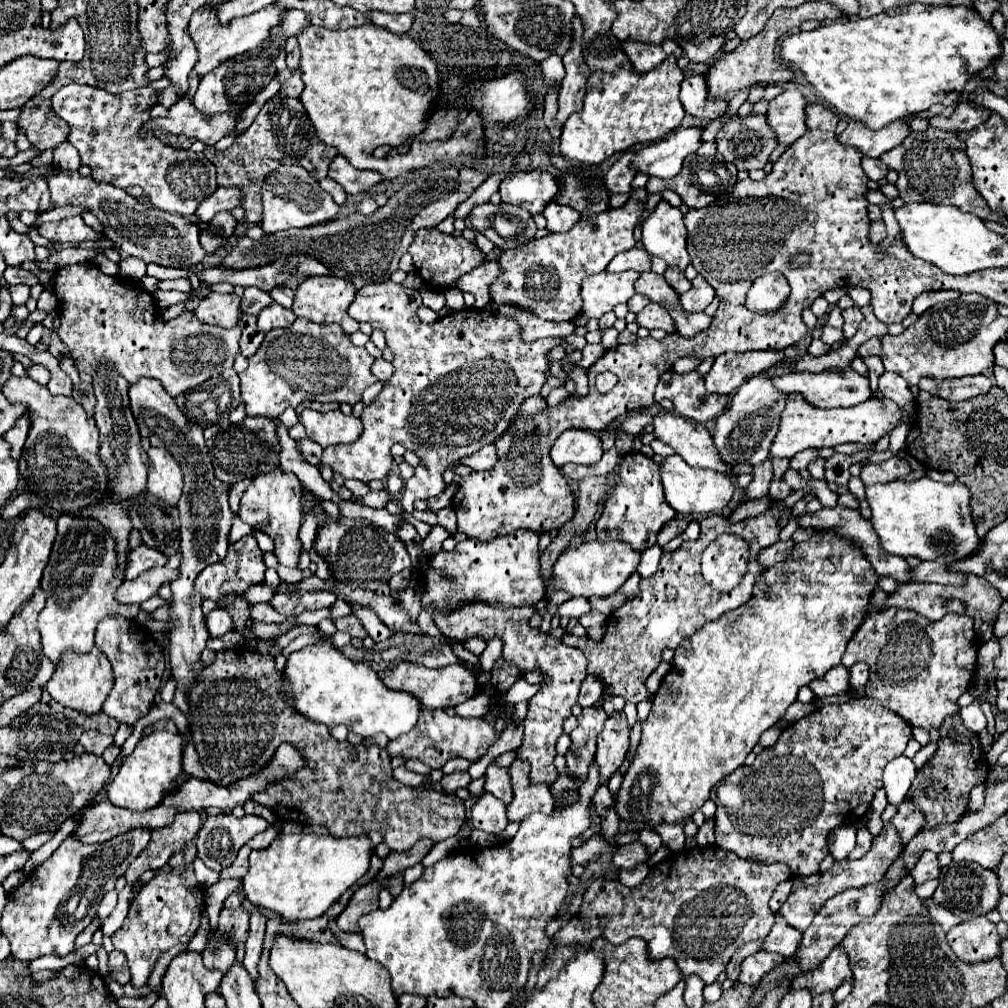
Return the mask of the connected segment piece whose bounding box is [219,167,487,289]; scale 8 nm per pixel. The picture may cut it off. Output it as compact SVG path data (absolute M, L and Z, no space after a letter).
M423 169L413 183L405 183L393 197L389 197L387 205L379 207L371 215L355 211L329 223L263 235L259 241L239 237L237 245L223 257L219 265L225 269L255 269L291 255L307 255L321 261L331 271L331 275L351 281L355 289L389 281L391 273L399 269L399 259L409 249L415 237L413 233L427 225L437 225L447 215L453 215L455 207L469 199L485 179L485 173L473 169Z

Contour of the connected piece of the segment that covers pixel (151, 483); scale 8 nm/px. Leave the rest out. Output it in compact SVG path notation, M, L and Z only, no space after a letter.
M151 447L147 455L151 459L147 491L155 495L159 501L175 507L183 489L181 467L171 457L171 453L163 447Z

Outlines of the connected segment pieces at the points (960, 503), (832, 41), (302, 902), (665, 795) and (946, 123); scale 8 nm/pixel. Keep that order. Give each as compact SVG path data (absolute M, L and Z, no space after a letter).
M921 477L921 479L913 479L913 481L889 481L889 483L877 483L877 485L869 485L865 487L867 493L867 501L871 507L871 523L873 529L879 535L879 543L881 547L891 553L891 555L901 555L901 557L909 557L915 555L919 559L929 559L929 561L937 561L943 565L949 565L961 557L967 557L969 553L973 553L973 549L977 549L977 533L973 529L973 521L969 517L969 499L971 493L965 485L955 483L955 485L945 485L939 481L933 481L929 477Z
M913 3L869 19L801 31L781 43L779 55L787 59L787 67L801 71L817 93L839 113L861 121L869 129L881 129L905 115L927 111L935 103L951 105L959 101L965 81L1001 55L1001 43L993 27L967 7L929 7Z
M277 835L265 849L251 851L249 871L243 877L247 899L285 919L315 919L335 903L369 869L373 845L367 835L335 839L331 835Z
M817 531L807 541L797 543L787 561L777 563L775 567L769 567L763 575L765 575L765 581L763 579L757 581L755 595L745 605L725 613L717 621L711 621L711 623L703 625L703 629L699 629L691 639L687 639L681 647L675 649L671 671L663 677L663 681L661 681L661 685L659 685L659 689L657 689L657 693L653 697L651 713L643 721L643 735L641 735L639 747L635 751L635 757L631 759L629 771L623 777L619 793L613 795L615 797L613 809L617 811L617 817L621 821L625 821L629 825L645 823L645 827L651 829L651 831L655 831L655 827L661 825L661 823L677 823L677 825L683 827L685 821L709 799L709 793L717 785L717 781L721 781L723 777L733 773L733 769L741 767L745 763L745 757L757 745L761 733L767 731L769 727L773 727L785 715L787 707L797 699L797 691L803 685L809 685L813 679L821 677L831 667L841 663L845 647L847 647L849 639L853 637L853 633L857 631L857 627L861 625L861 621L865 617L865 607L869 605L869 597L871 597L871 593L873 593L875 585L877 585L877 575L875 575L873 567L869 565L869 561L863 557L863 553L857 547L853 547L849 541L845 541L843 537L837 537L837 535L829 533L829 531Z
M963 101L949 117L931 117L929 125L943 131L969 131L985 121L985 117L989 117L989 109L973 107L971 103Z

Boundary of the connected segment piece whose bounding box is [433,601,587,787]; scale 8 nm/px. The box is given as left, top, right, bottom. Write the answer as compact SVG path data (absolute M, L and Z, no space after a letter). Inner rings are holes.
M473 601L471 605L465 605L463 609L457 609L449 615L433 615L437 627L443 635L465 641L471 637L481 637L483 641L489 641L493 637L499 637L503 641L503 653L501 657L515 665L521 673L541 671L543 681L537 695L529 699L527 717L523 719L523 743L515 749L517 759L527 761L531 765L529 779L533 783L545 783L553 785L559 777L553 761L555 761L555 743L559 735L563 733L563 721L569 717L571 707L577 703L581 681L587 677L587 661L581 649L565 645L561 639L555 639L553 635L543 633L541 629L535 629L529 625L529 617L535 613L533 605L519 607L519 609L495 609L491 605L485 605L483 601Z

